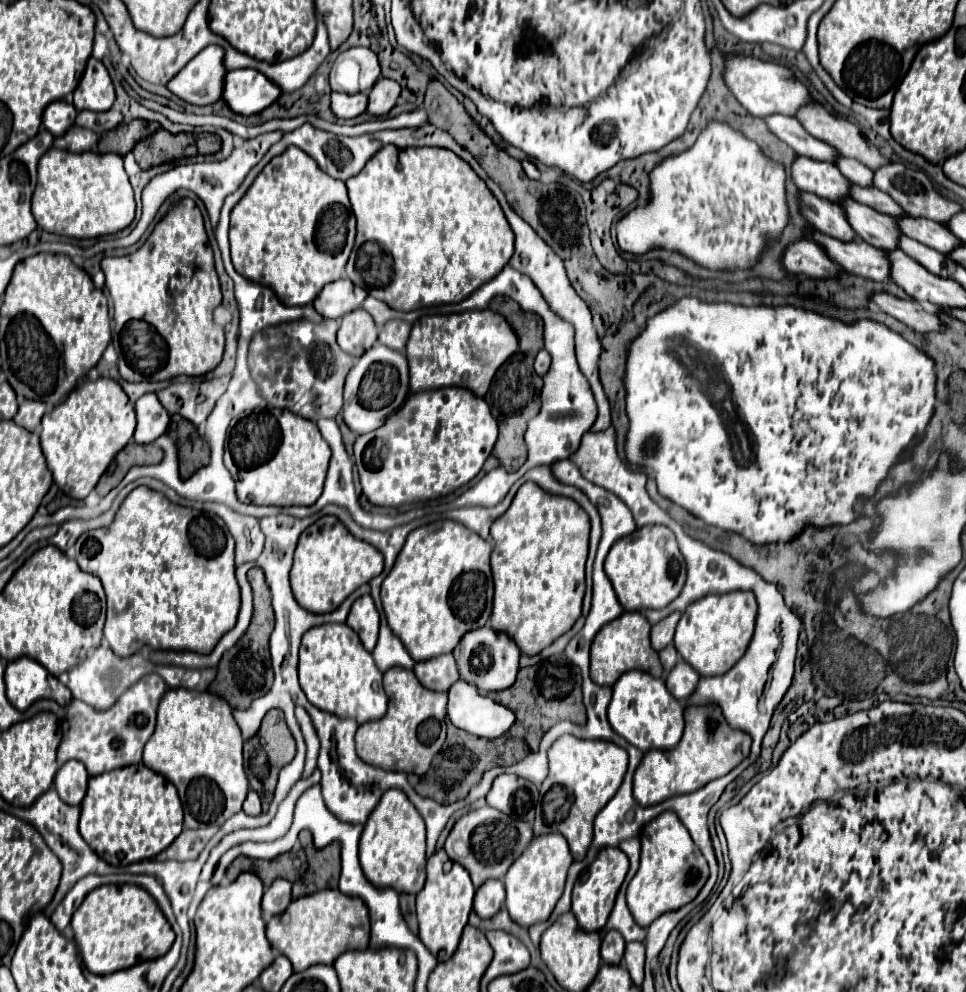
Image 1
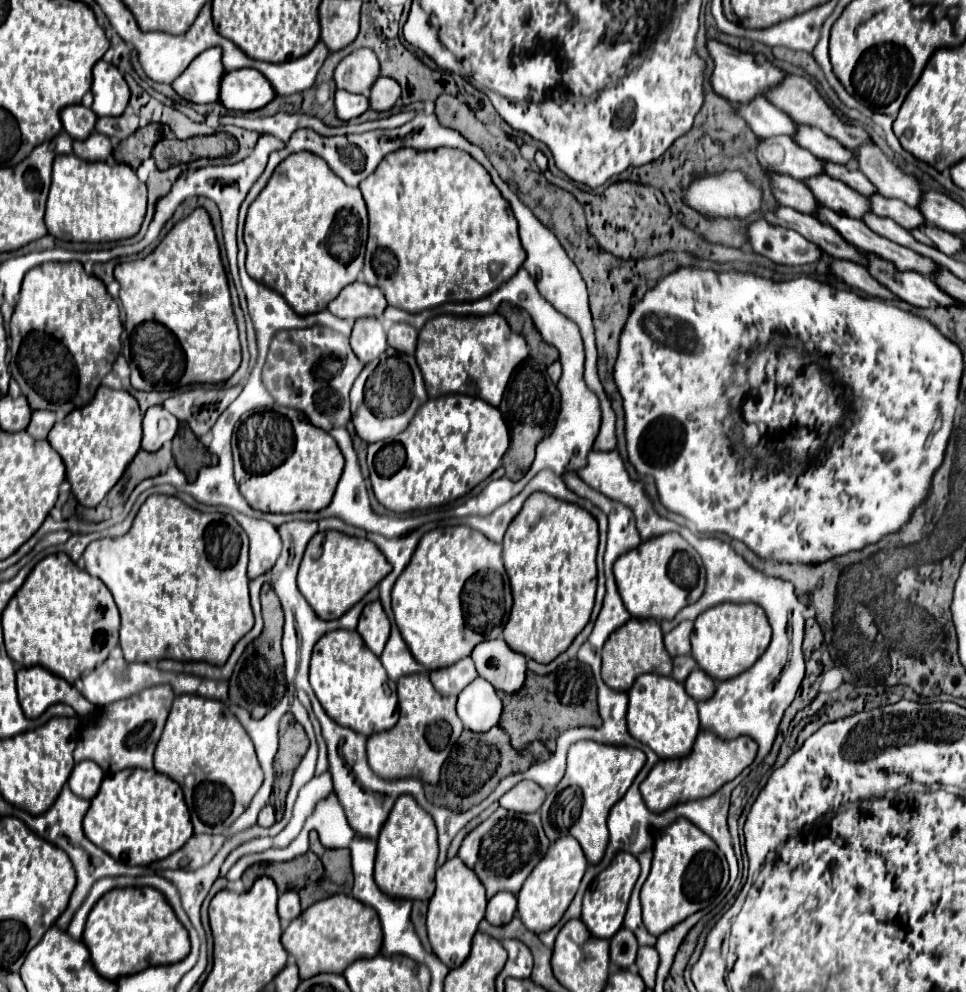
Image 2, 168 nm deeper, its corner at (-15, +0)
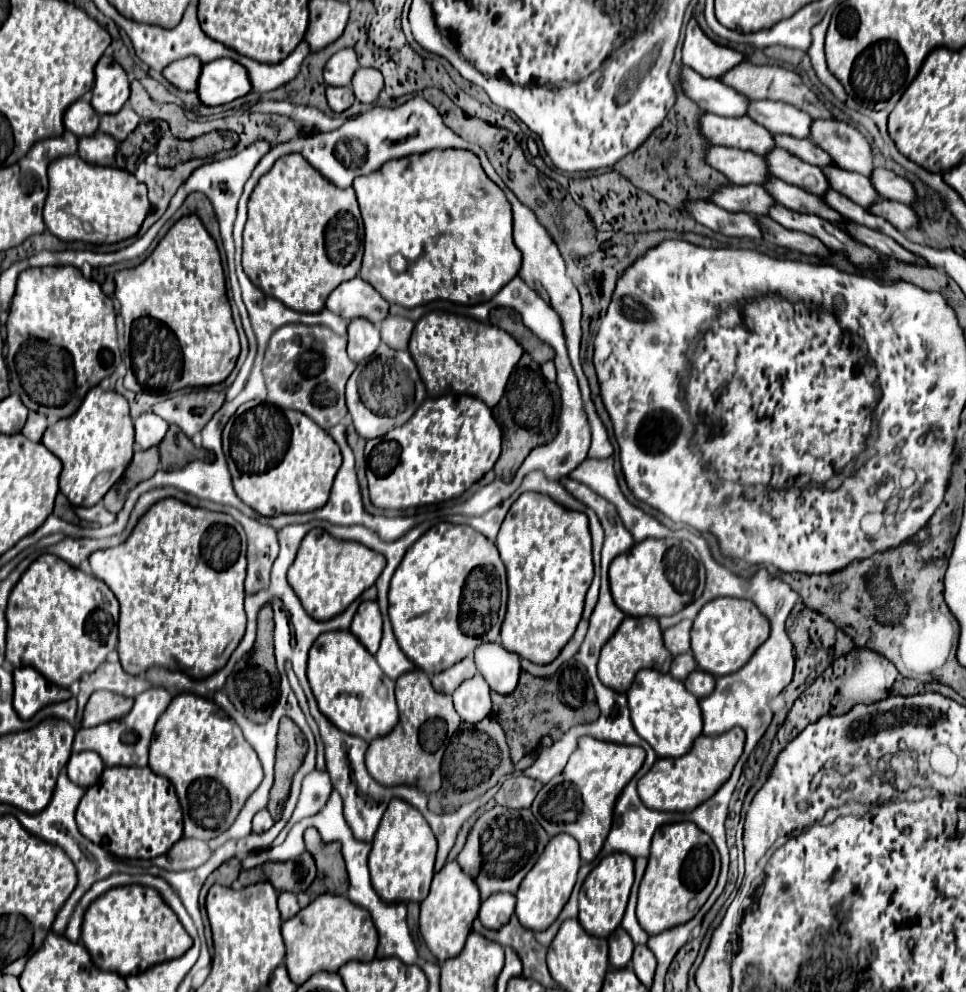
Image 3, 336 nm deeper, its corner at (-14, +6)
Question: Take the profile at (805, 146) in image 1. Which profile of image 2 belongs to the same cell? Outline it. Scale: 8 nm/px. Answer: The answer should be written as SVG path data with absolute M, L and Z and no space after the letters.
M756 98L750 104L734 104L734 106L740 112L740 116L750 124L750 128L762 138L782 134L792 136L792 132L796 130L796 122L788 114L780 112L780 108L770 104L766 98Z

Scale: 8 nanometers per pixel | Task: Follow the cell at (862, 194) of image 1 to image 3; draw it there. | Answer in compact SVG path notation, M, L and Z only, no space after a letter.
M775 134L775 142L779 142L779 148L785 148L787 152L791 152L793 156L813 164L813 166L825 166L825 164L833 164L831 156L827 152L823 152L817 144L813 144L811 140L805 138L791 138L787 134L779 136Z

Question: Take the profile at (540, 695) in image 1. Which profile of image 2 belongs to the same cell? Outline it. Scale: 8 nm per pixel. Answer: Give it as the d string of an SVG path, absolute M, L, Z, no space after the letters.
M572 660L560 666L548 676L538 676L528 670L524 686L516 694L498 692L504 702L504 714L500 726L510 734L510 738L520 738L522 748L534 740L544 742L544 746L554 752L556 738L560 732L572 726L600 726L600 714L596 706L596 682L590 666Z

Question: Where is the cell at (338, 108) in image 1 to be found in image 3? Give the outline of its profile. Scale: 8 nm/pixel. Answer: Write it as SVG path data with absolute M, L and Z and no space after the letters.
M327 86L325 88L325 94L327 94L327 104L333 112L343 112L347 110L353 102L355 102L355 96L353 96L353 90L347 86L347 88L335 88L335 86Z

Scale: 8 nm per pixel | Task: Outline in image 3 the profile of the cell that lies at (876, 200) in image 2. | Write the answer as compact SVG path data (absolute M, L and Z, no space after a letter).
M823 166L823 176L831 182L833 190L839 190L839 194L851 198L855 204L869 208L873 202L879 200L879 194L867 180L867 176L847 172L839 166Z

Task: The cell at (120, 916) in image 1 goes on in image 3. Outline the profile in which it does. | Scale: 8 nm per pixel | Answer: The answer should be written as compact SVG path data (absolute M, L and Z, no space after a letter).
M119 886L99 896L85 912L81 942L91 954L99 970L109 970L119 976L141 974L143 970L175 960L193 944L183 930L175 912L163 902L157 890L145 886Z

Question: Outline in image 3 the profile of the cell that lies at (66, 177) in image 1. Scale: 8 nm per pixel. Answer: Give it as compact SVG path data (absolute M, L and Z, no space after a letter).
M77 154L49 164L49 194L43 207L47 230L65 242L115 244L139 232L149 212L147 186L119 168L103 168L83 162Z

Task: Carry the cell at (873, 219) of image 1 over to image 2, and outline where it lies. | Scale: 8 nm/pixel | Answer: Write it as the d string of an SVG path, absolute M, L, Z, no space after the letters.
M816 176L806 180L806 184L814 192L818 202L822 202L826 208L834 212L840 212L842 216L864 220L864 216L872 212L868 208L868 198L858 194L840 180L834 180L830 176Z

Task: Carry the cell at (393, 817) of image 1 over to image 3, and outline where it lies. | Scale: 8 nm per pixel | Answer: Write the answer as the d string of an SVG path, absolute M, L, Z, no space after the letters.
M391 800L369 854L369 872L373 890L383 902L423 902L429 894L437 842L427 820L405 800Z

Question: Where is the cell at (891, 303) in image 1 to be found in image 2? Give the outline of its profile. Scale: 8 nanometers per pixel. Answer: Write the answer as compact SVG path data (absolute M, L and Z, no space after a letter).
M834 260L830 268L836 276L840 276L854 290L858 288L866 292L868 296L882 298L882 300L900 300L898 296L892 296L892 292L888 292L888 288L884 288L878 280L872 280L872 276L868 276L868 270L864 270L862 266L850 260Z

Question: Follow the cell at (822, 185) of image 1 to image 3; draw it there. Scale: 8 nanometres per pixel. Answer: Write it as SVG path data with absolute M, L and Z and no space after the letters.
M705 112L703 118L699 118L699 124L701 134L717 146L753 150L755 154L767 154L771 148L775 148L771 132L751 118L723 118Z

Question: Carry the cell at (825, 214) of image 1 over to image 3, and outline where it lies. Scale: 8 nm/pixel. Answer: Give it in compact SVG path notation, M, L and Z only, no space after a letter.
M709 146L705 160L711 168L725 174L733 184L761 184L769 176L763 158L755 152L745 152L727 146Z

